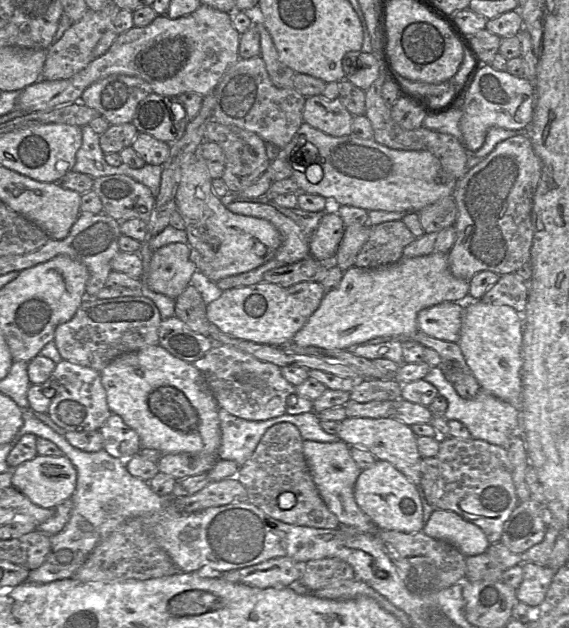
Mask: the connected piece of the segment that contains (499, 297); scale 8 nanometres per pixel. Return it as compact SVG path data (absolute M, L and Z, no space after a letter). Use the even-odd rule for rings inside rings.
M515 273L501 275L481 301L488 304L507 305L522 314L528 301L528 284Z

